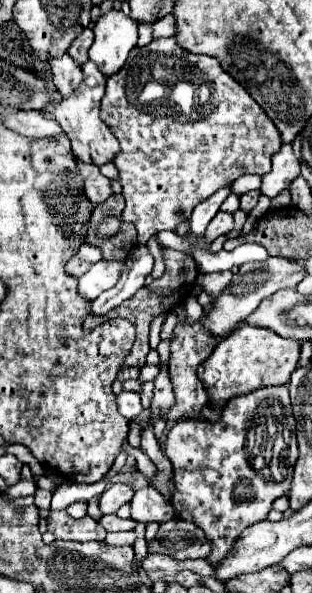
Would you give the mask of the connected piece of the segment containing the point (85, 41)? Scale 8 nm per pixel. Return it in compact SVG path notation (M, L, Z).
M85 29L85 31L73 41L71 49L67 51L77 65L83 65L83 63L87 61L87 51L89 51L89 47L91 47L91 41L93 41L93 31L91 31L91 29Z

